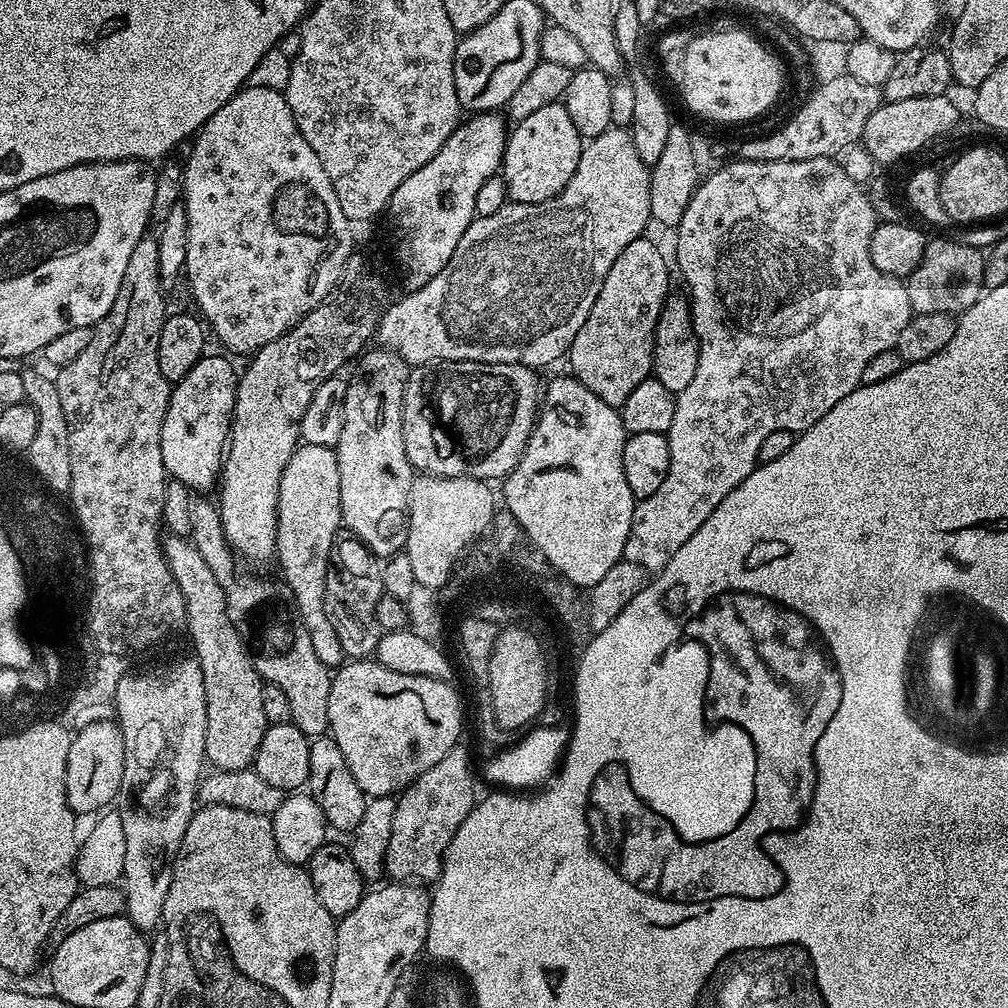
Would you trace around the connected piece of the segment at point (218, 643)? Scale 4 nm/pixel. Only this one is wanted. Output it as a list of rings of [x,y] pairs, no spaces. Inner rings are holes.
[[[168,534],[163,537],[164,557],[174,580],[184,595],[186,602],[186,633],[192,639],[195,659],[200,661],[202,682],[206,694],[206,742],[204,754],[213,769],[242,770],[252,768],[258,746],[262,746],[264,732],[268,729],[266,710],[262,710],[262,690],[265,681],[261,680],[252,665],[244,637],[230,622],[226,594],[214,578],[214,570],[206,566],[202,554],[192,544],[188,536]]]

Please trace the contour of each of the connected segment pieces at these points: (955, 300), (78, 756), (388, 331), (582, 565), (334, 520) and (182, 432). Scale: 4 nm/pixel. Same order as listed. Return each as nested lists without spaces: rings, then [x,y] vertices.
[[[932,240],[924,245],[922,262],[906,277],[910,306],[917,316],[922,314],[959,314],[964,312],[985,291],[984,287],[985,253],[979,252],[972,244],[960,240]]]
[[[115,719],[92,722],[85,729],[77,731],[70,742],[70,754],[66,758],[66,798],[73,812],[96,812],[107,809],[108,804],[117,799],[122,786],[122,770],[124,769],[124,739],[119,723]]]
[[[611,127],[602,134],[591,137],[581,147],[578,158],[578,170],[570,182],[566,182],[564,189],[553,198],[541,204],[518,204],[509,202],[489,216],[476,216],[472,225],[462,234],[462,242],[454,246],[454,254],[426,286],[416,292],[404,294],[397,304],[389,303],[380,318],[378,340],[385,348],[390,348],[407,362],[409,366],[422,364],[436,364],[439,360],[453,360],[454,362],[482,362],[483,364],[521,364],[527,368],[543,370],[547,364],[555,360],[563,361],[568,355],[568,347],[574,342],[574,334],[582,330],[582,322],[590,314],[590,306],[594,306],[594,298],[598,298],[598,290],[602,290],[602,282],[606,282],[606,274],[610,266],[614,266],[614,258],[630,246],[630,242],[641,239],[645,235],[644,227],[650,224],[650,168],[642,162],[634,148],[631,134],[627,127]]]
[[[571,374],[543,385],[536,425],[518,466],[503,481],[503,507],[521,524],[525,534],[553,565],[580,590],[594,587],[618,561],[624,559],[630,522],[638,503],[626,486],[622,450],[626,433],[619,411],[610,407],[594,390],[586,390]]]
[[[314,443],[297,445],[290,461],[286,464],[279,483],[278,526],[276,527],[276,562],[282,570],[282,580],[292,592],[293,604],[303,618],[306,630],[310,631],[310,642],[318,660],[330,670],[345,661],[341,640],[338,638],[336,624],[330,618],[325,606],[326,573],[329,569],[330,550],[341,531],[341,468],[335,449],[317,446]]]
[[[205,354],[201,360],[186,374],[186,378],[174,385],[170,394],[170,402],[166,410],[166,418],[162,422],[162,462],[169,477],[182,482],[196,494],[208,494],[217,487],[220,470],[226,455],[226,445],[230,439],[232,427],[232,411],[236,401],[236,382],[238,368],[235,368],[229,357]]]

